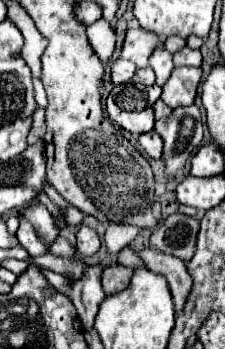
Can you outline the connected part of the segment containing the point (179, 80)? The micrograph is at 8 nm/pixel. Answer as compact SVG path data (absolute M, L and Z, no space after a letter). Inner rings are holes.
M175 67L169 81L163 85L161 99L171 109L181 105L191 105L197 95L197 85L201 81L201 69L195 67Z

